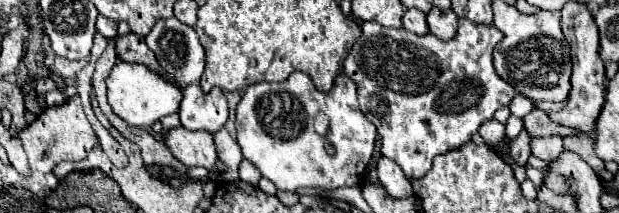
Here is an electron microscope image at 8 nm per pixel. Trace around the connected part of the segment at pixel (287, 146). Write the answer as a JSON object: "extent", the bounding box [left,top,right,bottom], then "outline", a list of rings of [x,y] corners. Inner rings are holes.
{"extent":[236,72,376,192],"outline":[[[294,72],[284,82],[262,82],[248,86],[236,108],[236,130],[236,140],[244,158],[254,162],[262,176],[272,180],[276,188],[286,192],[294,192],[296,188],[334,190],[342,186],[358,186],[364,178],[364,170],[372,158],[376,142],[376,128],[360,112],[356,86],[346,74],[336,78],[330,92],[318,92],[312,80],[302,72]]]}

